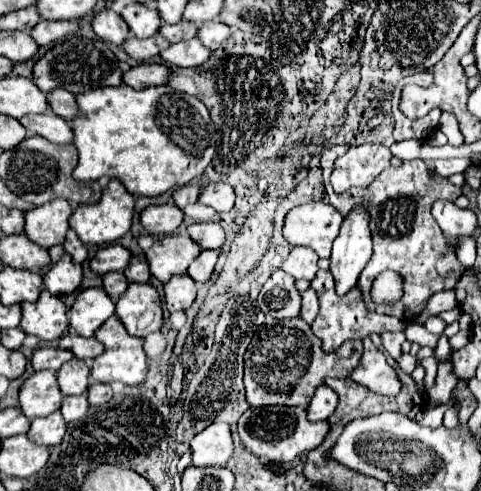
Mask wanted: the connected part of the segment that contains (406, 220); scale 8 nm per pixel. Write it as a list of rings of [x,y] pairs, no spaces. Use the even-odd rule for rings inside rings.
[[[348,144],[324,146],[322,158],[320,158],[320,168],[324,172],[324,186],[326,186],[328,202],[344,218],[356,206],[364,206],[368,210],[368,216],[370,216],[374,254],[360,274],[358,288],[362,290],[362,298],[369,311],[378,312],[378,314],[390,314],[390,316],[400,318],[402,322],[410,322],[426,308],[428,300],[436,292],[454,288],[458,278],[464,274],[464,268],[456,260],[454,248],[446,242],[438,222],[432,216],[432,204],[436,200],[456,200],[462,194],[462,188],[452,186],[446,180],[430,180],[426,164],[422,160],[412,160],[412,162],[404,162],[400,168],[390,166],[366,190],[348,190],[344,194],[336,194],[330,186],[332,164],[348,148],[350,148]],[[382,270],[396,270],[404,276],[404,302],[394,304],[394,306],[377,306],[372,302],[370,282]]]

